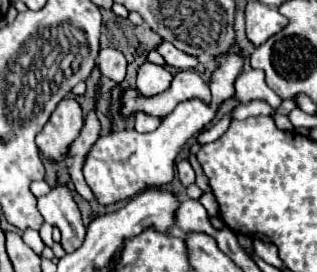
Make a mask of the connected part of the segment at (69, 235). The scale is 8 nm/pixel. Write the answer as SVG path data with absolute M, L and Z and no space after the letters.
M61 162L57 172L57 186L47 196L41 196L37 200L37 206L45 222L61 230L61 246L65 248L65 252L75 252L85 240L85 224L81 222L79 208L67 186L69 182L69 170L65 162Z

